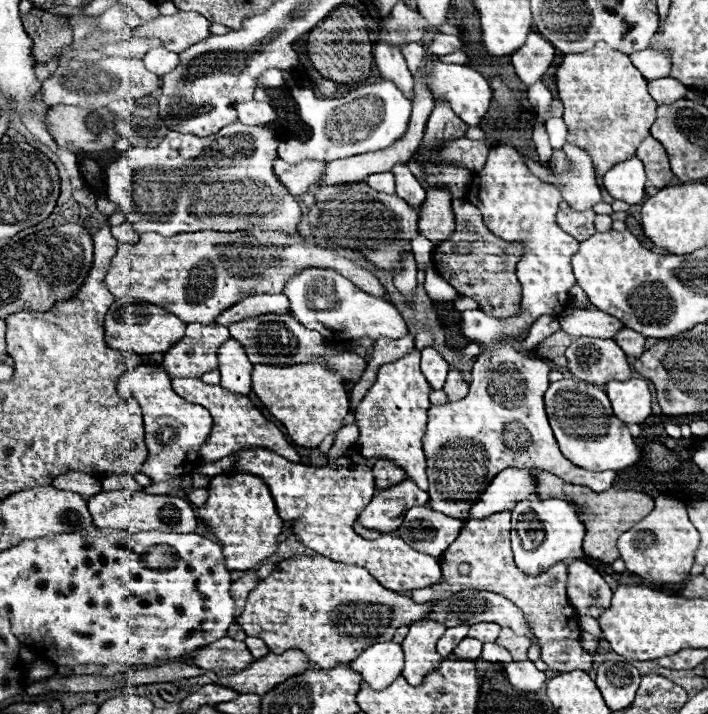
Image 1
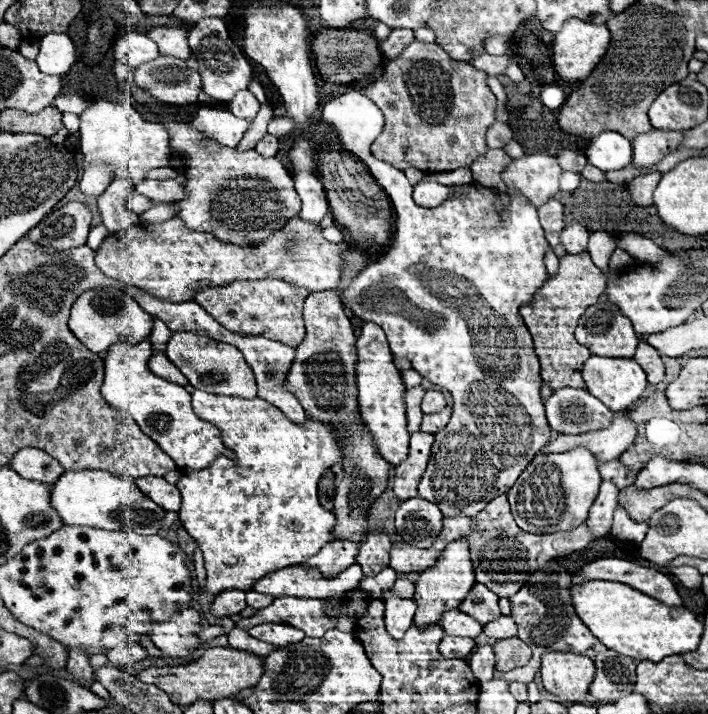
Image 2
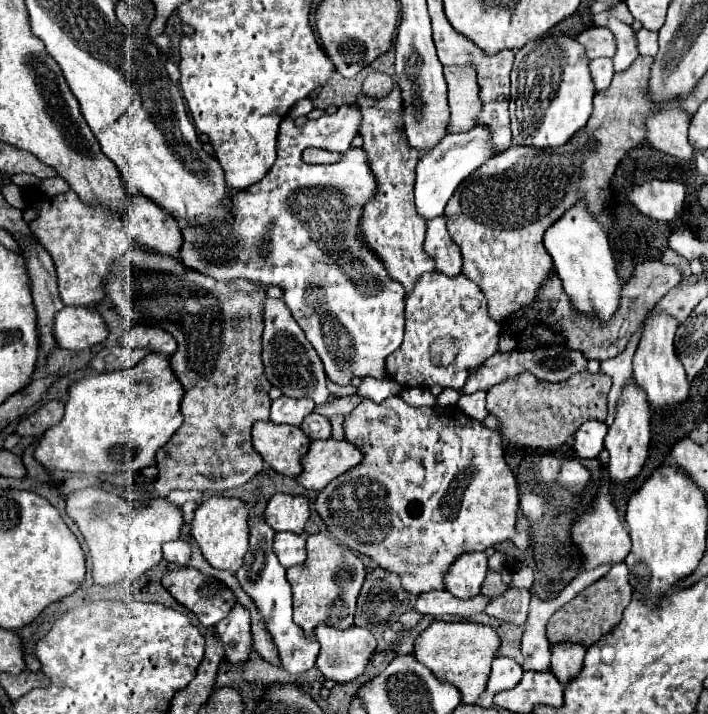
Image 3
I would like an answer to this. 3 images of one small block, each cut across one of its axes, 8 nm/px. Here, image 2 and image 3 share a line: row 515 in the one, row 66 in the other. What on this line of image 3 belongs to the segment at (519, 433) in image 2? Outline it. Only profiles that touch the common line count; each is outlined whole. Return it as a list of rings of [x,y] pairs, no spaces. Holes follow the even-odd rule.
[[[474,64],[444,66],[444,78],[448,84],[448,134],[466,132],[478,122],[482,112],[482,100],[478,94],[478,72]]]

